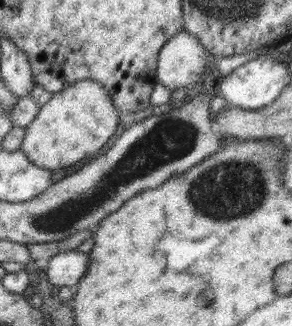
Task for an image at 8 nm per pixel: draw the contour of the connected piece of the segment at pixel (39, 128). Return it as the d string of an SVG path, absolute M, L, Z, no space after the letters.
M80 80L53 94L51 100L40 106L35 119L25 127L20 149L37 167L63 169L103 149L117 131L120 120L111 96L103 85L92 80Z

